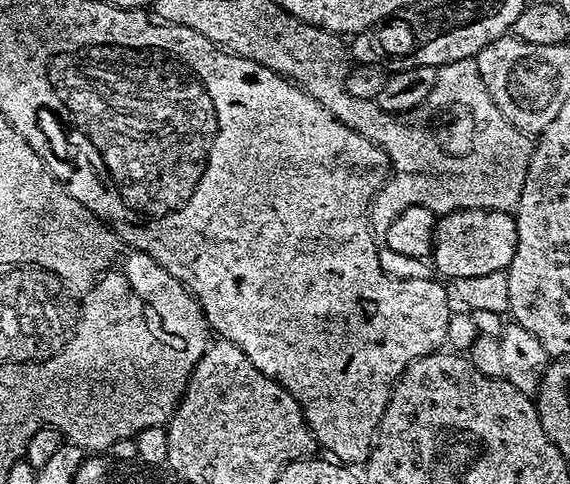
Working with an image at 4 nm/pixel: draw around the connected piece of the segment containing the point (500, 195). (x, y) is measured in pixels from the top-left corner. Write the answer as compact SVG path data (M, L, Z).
M475 58L459 60L457 63L451 63L448 66L442 67L439 71L439 79L437 80L437 88L433 88L433 92L427 98L425 103L426 109L436 110L439 115L435 118L435 123L432 126L418 126L415 122L406 122L406 117L390 114L385 112L376 102L370 102L369 100L357 100L347 92L347 104L340 104L334 111L334 116L337 120L341 120L345 123L350 130L358 130L359 133L364 134L370 142L375 143L376 146L383 149L387 154L388 163L393 167L393 171L390 173L387 181L383 184L383 189L375 195L374 202L371 203L371 225L375 228L386 228L392 221L407 206L411 205L423 205L425 208L432 209L435 214L442 216L444 214L452 214L454 210L505 210L510 211L512 208L518 207L519 198L523 195L523 185L529 180L529 170L527 174L527 165L532 165L533 162L533 146L529 141L527 143L528 135L524 131L518 130L517 127L508 120L507 117L501 112L501 108L497 108L497 104L493 100L493 96L489 92L489 88L486 83L483 82L483 76L477 64Z

